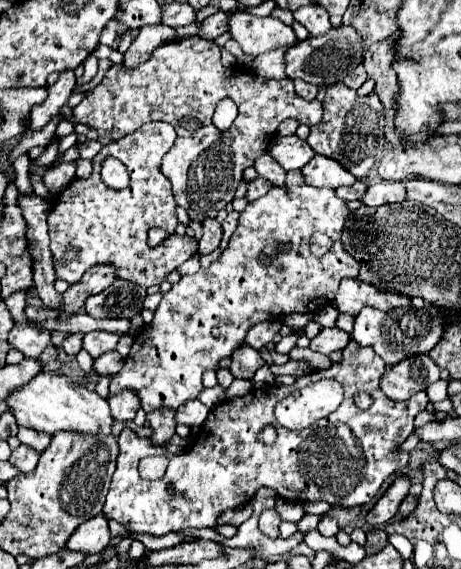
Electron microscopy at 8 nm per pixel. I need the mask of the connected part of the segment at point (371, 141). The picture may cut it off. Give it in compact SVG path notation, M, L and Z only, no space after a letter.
M342 82L326 90L324 116L318 124L310 128L306 142L316 154L338 160L356 178L368 176L368 172L380 162L384 152L384 108L378 96L372 92L368 96L358 96L356 90L346 88Z

